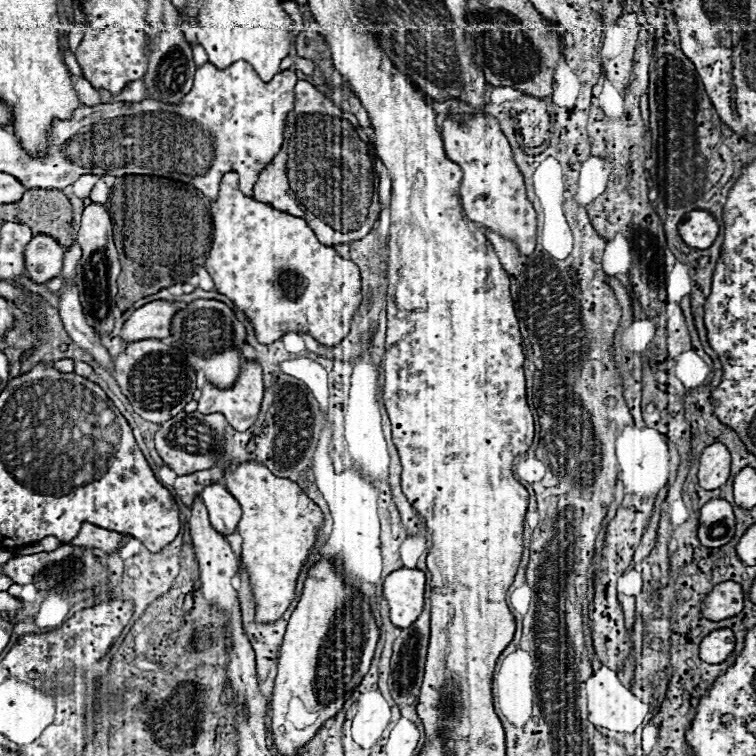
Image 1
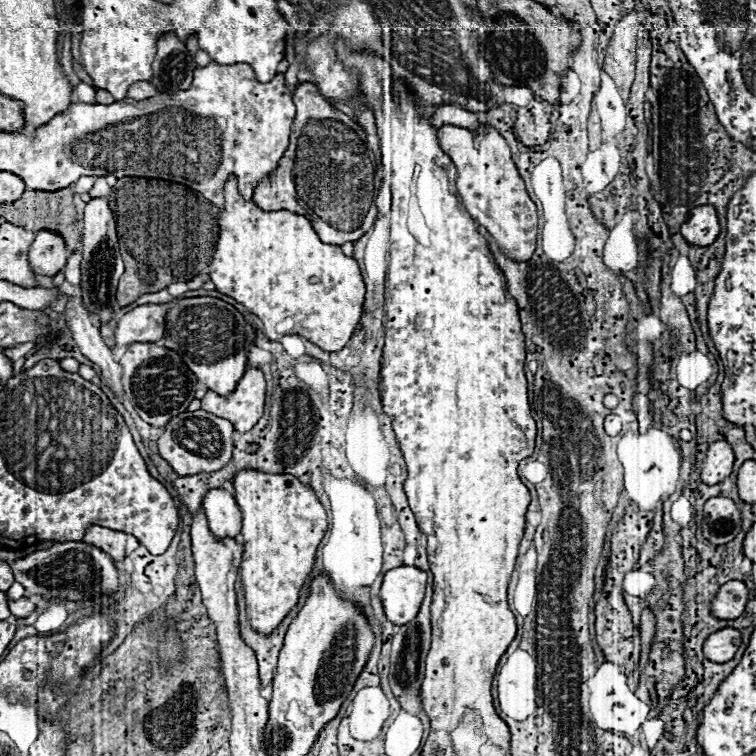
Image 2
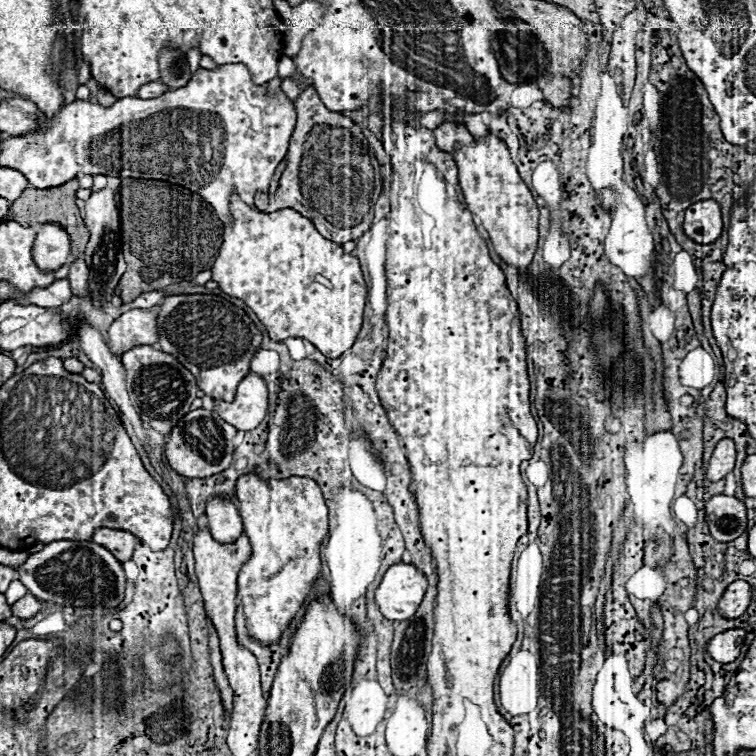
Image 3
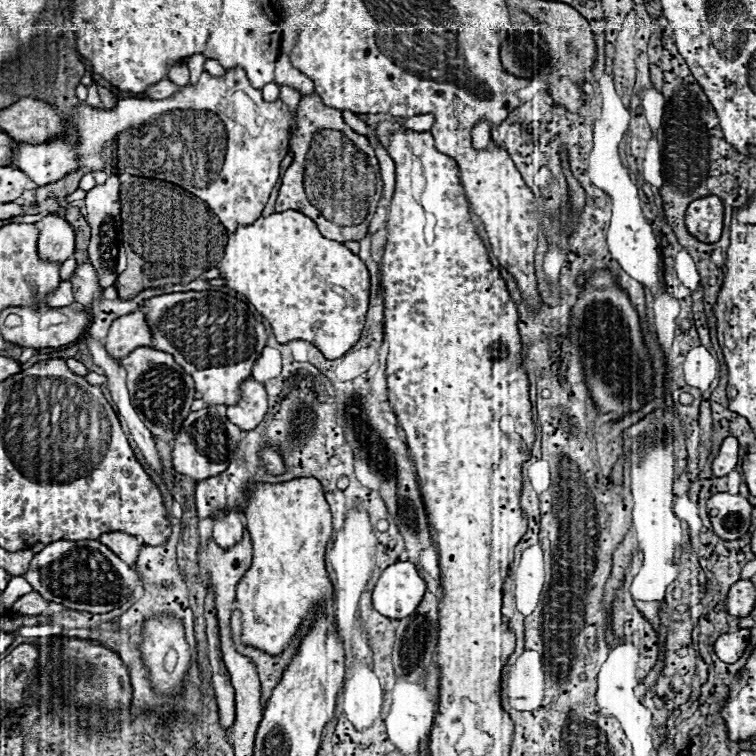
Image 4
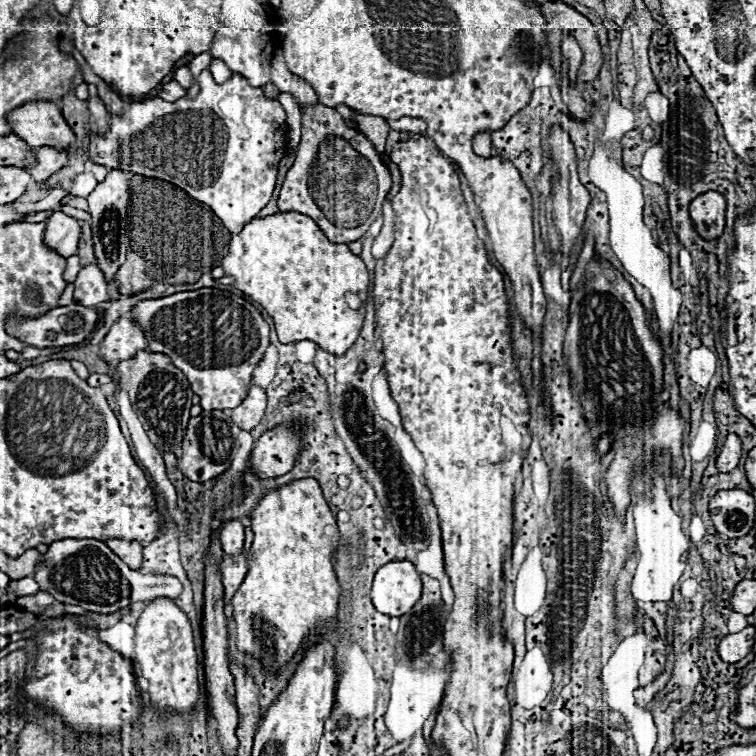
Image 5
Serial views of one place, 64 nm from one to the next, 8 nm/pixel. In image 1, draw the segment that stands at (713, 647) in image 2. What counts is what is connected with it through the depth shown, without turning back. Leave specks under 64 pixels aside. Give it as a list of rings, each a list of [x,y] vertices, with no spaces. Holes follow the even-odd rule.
[[[718,628],[712,630],[708,636],[700,642],[700,658],[708,664],[718,664],[728,658],[728,654],[734,650],[734,634],[730,628]]]

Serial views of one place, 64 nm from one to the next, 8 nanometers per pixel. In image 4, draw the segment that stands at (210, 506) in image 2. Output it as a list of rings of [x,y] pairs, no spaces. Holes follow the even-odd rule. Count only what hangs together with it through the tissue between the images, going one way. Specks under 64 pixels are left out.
[[[218,510],[214,516],[214,528],[212,528],[212,538],[218,546],[222,548],[230,548],[234,544],[240,542],[242,538],[242,532],[244,532],[244,524],[240,520],[240,514],[236,510],[230,510],[230,512],[222,512]]]

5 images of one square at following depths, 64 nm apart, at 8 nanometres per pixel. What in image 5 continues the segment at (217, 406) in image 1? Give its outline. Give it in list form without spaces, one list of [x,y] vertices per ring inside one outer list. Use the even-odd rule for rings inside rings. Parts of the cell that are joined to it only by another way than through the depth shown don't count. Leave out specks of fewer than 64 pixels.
[[[252,384],[248,388],[248,396],[244,398],[244,402],[232,410],[232,422],[236,422],[242,430],[252,430],[254,426],[258,426],[258,422],[262,420],[266,412],[266,392]]]

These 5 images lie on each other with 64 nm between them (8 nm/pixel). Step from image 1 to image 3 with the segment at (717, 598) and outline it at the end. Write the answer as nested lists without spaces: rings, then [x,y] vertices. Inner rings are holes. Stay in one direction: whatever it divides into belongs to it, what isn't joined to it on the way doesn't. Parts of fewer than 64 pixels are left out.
[[[736,580],[728,584],[722,598],[718,600],[718,612],[724,618],[740,618],[750,604],[750,584]]]

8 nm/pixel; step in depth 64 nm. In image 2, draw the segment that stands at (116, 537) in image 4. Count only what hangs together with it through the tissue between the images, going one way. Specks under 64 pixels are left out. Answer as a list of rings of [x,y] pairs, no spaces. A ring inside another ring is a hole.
[[[90,526],[90,528],[86,528],[82,542],[100,548],[102,552],[110,554],[112,560],[124,560],[126,538],[128,536],[124,532],[108,530],[108,528],[102,528],[102,526]]]

